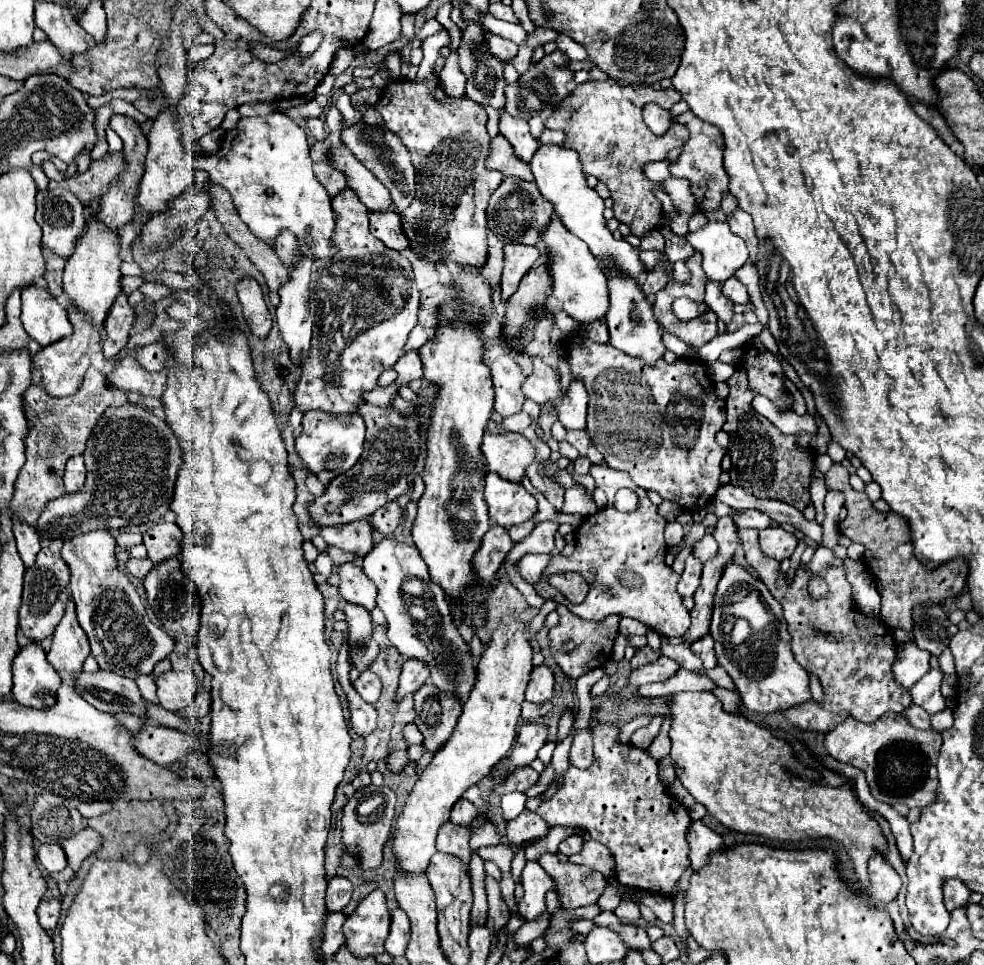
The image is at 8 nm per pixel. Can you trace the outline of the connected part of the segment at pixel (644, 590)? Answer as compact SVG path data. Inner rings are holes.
M600 461L590 467L590 475L596 481L596 489L602 489L608 497L606 509L590 515L592 521L588 521L590 517L584 519L584 525L578 529L574 553L570 557L552 555L546 571L533 587L544 599L553 598L556 603L567 606L572 613L583 619L601 621L611 614L622 614L650 625L666 637L682 637L690 627L690 613L686 607L682 607L682 597L676 591L680 577L664 563L668 549L664 541L666 519L658 515L658 507L648 499L646 489L638 487L628 473L610 469L604 461ZM624 487L634 489L638 495L638 509L632 513L620 513L614 507L614 495ZM566 571L584 575L589 584L585 600L575 607L547 582L552 573Z

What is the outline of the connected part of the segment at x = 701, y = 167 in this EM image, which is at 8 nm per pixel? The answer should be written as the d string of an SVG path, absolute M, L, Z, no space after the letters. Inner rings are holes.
M692 111L682 113L686 115L684 125L690 129L690 139L688 143L682 147L682 153L676 161L670 163L670 175L672 177L680 177L680 179L688 179L690 181L690 191L696 199L696 209L698 211L718 211L720 209L720 201L722 195L728 191L728 183L730 177L724 169L724 161L722 161L722 153L724 153L724 137L718 131L718 127L708 125L704 121L700 121Z

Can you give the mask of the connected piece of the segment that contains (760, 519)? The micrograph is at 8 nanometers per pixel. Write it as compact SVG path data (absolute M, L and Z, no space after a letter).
M734 511L732 513L738 527L754 527L754 529L766 529L772 525L772 519L762 511Z

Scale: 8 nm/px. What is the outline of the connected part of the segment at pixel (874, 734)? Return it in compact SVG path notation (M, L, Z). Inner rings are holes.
M882 715L874 723L862 723L848 717L836 729L826 733L824 747L838 763L854 765L866 773L872 795L884 803L906 803L908 807L924 809L934 797L938 787L936 761L942 747L942 735L934 729L922 731L910 725L906 715Z

